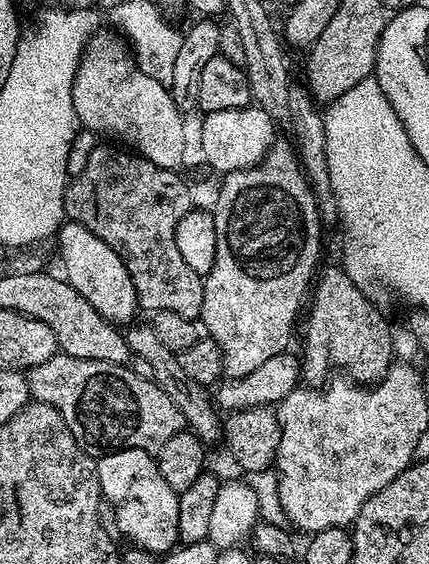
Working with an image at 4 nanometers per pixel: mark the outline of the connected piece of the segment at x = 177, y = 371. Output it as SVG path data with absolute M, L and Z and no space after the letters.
M131 324L125 330L126 342L131 354L137 360L151 365L154 381L162 388L164 395L168 395L168 399L171 399L172 403L179 408L183 422L187 425L187 428L196 434L202 443L207 446L213 447L216 443L221 444L224 439L224 421L211 394L210 397L208 395L209 390L207 386L196 383L196 379L191 379L180 368L178 354L168 351L168 347L164 347L164 343L160 343L160 338L156 336L153 324L138 324Z

